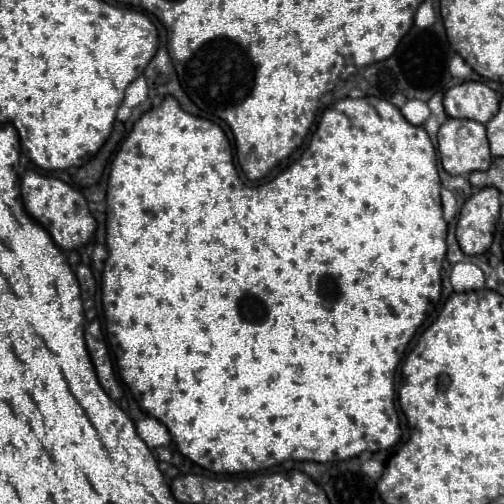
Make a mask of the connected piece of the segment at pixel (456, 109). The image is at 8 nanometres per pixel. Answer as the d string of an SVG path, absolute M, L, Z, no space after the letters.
M464 81L448 89L444 109L450 117L488 123L498 113L498 95L484 83Z

